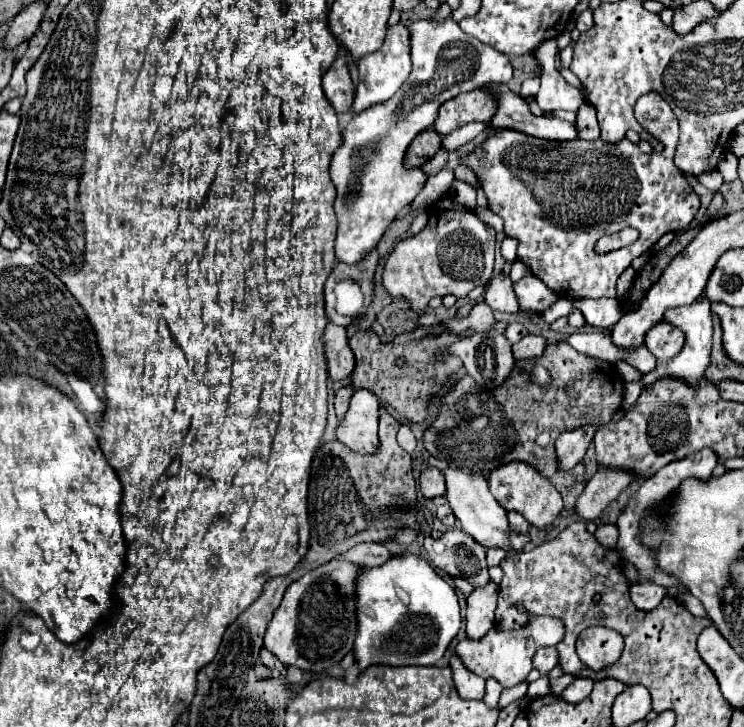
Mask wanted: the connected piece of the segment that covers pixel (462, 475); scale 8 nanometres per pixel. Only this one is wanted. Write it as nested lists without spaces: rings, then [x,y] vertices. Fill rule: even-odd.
[[[445,468],[443,470],[445,480],[447,480],[447,502],[453,508],[461,528],[471,534],[481,546],[485,548],[503,548],[503,550],[523,550],[529,544],[527,534],[515,534],[507,526],[507,512],[499,502],[491,496],[489,484],[485,474],[477,470],[467,470],[467,468]]]

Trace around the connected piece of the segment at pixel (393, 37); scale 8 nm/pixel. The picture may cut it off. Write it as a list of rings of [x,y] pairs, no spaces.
[[[405,24],[389,26],[383,46],[377,52],[371,52],[359,60],[359,84],[357,84],[357,94],[355,94],[351,114],[357,116],[363,110],[367,110],[369,106],[389,100],[401,88],[401,84],[407,80],[409,72],[411,72],[411,56],[409,56],[407,26]]]

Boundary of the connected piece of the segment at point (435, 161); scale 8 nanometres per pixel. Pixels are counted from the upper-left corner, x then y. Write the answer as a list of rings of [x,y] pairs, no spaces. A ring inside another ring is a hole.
[[[441,150],[435,158],[431,158],[431,162],[427,162],[427,166],[423,166],[423,172],[427,176],[433,176],[433,174],[437,174],[445,166],[445,162],[447,162],[447,152]]]

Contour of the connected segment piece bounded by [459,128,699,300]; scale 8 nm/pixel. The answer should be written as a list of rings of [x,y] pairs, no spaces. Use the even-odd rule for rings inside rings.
[[[497,128],[495,134],[489,136],[485,142],[481,142],[473,152],[461,156],[459,164],[467,166],[467,168],[471,168],[471,170],[475,172],[475,176],[477,176],[477,180],[479,180],[479,186],[485,190],[489,208],[491,208],[495,214],[499,214],[499,216],[503,218],[503,222],[505,222],[505,234],[519,240],[517,258],[519,258],[521,262],[525,262],[525,264],[531,268],[531,272],[533,272],[537,278],[541,278],[541,280],[547,284],[547,288],[551,288],[559,298],[581,300],[581,298],[601,298],[601,296],[615,298],[615,294],[617,294],[615,284],[617,284],[617,278],[621,276],[621,272],[623,272],[625,268],[629,268],[631,262],[633,262],[637,256],[645,254],[647,250],[651,250],[651,248],[657,244],[657,240],[659,240],[665,232],[679,232],[679,230],[685,230],[685,228],[691,224],[691,220],[695,218],[695,214],[699,212],[699,196],[697,196],[697,194],[693,192],[693,188],[689,186],[685,174],[673,164],[673,154],[675,154],[675,142],[673,142],[673,140],[671,140],[671,142],[669,142],[669,140],[665,142],[665,150],[663,150],[661,154],[643,154],[637,144],[627,142],[627,140],[621,140],[619,144],[603,144],[603,142],[599,142],[599,140],[597,140],[597,142],[587,142],[587,140],[557,142],[557,140],[533,138],[533,136],[527,136],[527,134],[517,132],[517,130],[511,130],[511,128]],[[535,146],[545,146],[545,150],[539,150],[539,154],[535,156]],[[561,158],[567,158],[567,166],[569,166],[567,170],[563,170],[563,166],[559,166],[559,160],[561,160]],[[539,168],[545,172],[547,178],[549,178],[549,176],[555,176],[555,180],[557,180],[557,184],[559,184],[559,188],[553,192],[553,194],[555,194],[555,198],[553,198],[555,202],[539,200],[541,188],[537,188],[537,184],[535,184],[535,182],[537,182],[537,180],[535,180],[535,174],[537,174]],[[625,226],[631,226],[631,228],[637,228],[637,230],[639,230],[639,240],[637,240],[635,244],[631,244],[631,246],[627,246],[627,248],[619,248],[619,250],[609,252],[609,254],[595,254],[593,246],[595,246],[595,242],[597,242],[601,236],[621,232]]]

